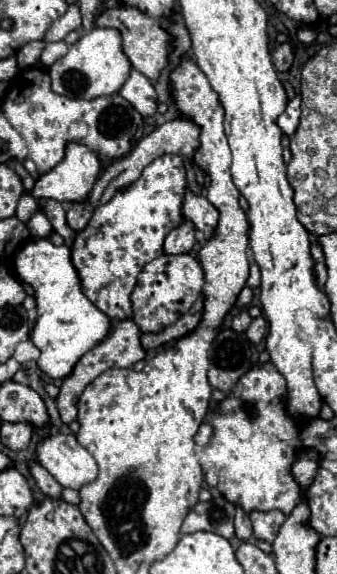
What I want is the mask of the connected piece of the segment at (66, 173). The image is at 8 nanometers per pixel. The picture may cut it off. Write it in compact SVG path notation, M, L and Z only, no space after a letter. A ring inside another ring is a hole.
M68 142L66 144L66 154L60 164L56 164L52 170L38 174L34 188L30 190L30 196L40 200L40 198L52 198L56 202L82 202L86 194L92 190L94 182L98 180L100 174L100 158L94 150L84 146L82 142Z

